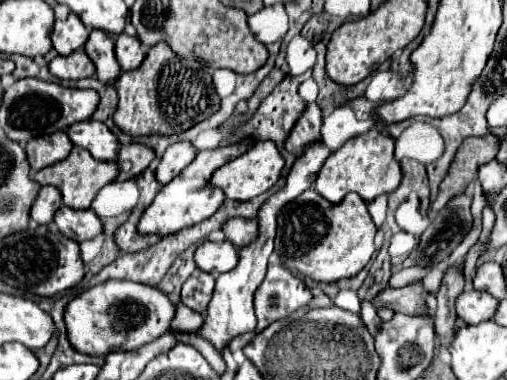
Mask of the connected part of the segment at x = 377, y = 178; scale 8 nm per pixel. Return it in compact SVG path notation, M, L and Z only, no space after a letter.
M372 126L366 134L350 138L338 148L322 166L316 180L316 190L330 202L340 202L348 192L360 194L366 202L384 192L392 192L402 182L400 162L394 158L394 138L384 134L378 126Z

